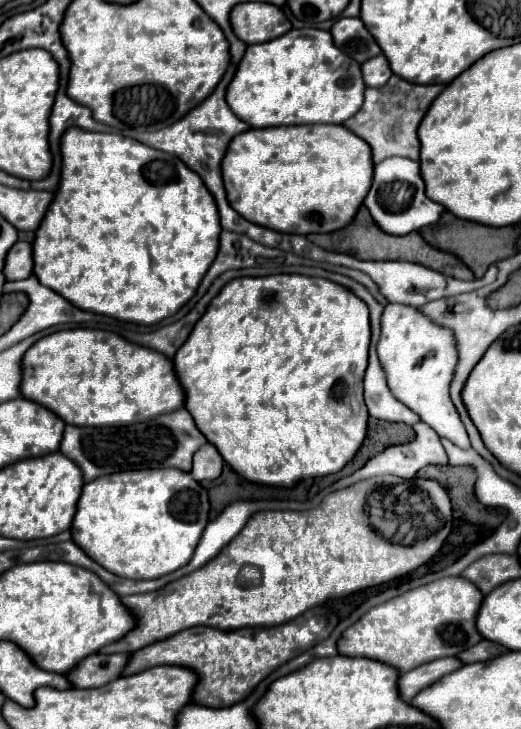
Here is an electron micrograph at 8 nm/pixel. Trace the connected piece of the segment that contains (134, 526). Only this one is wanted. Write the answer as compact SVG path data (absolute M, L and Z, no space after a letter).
M176 468L136 470L100 476L84 484L78 500L78 512L72 522L72 540L106 570L132 580L152 580L184 566L198 546L200 534L208 524L210 500L206 488L192 478L190 472Z

